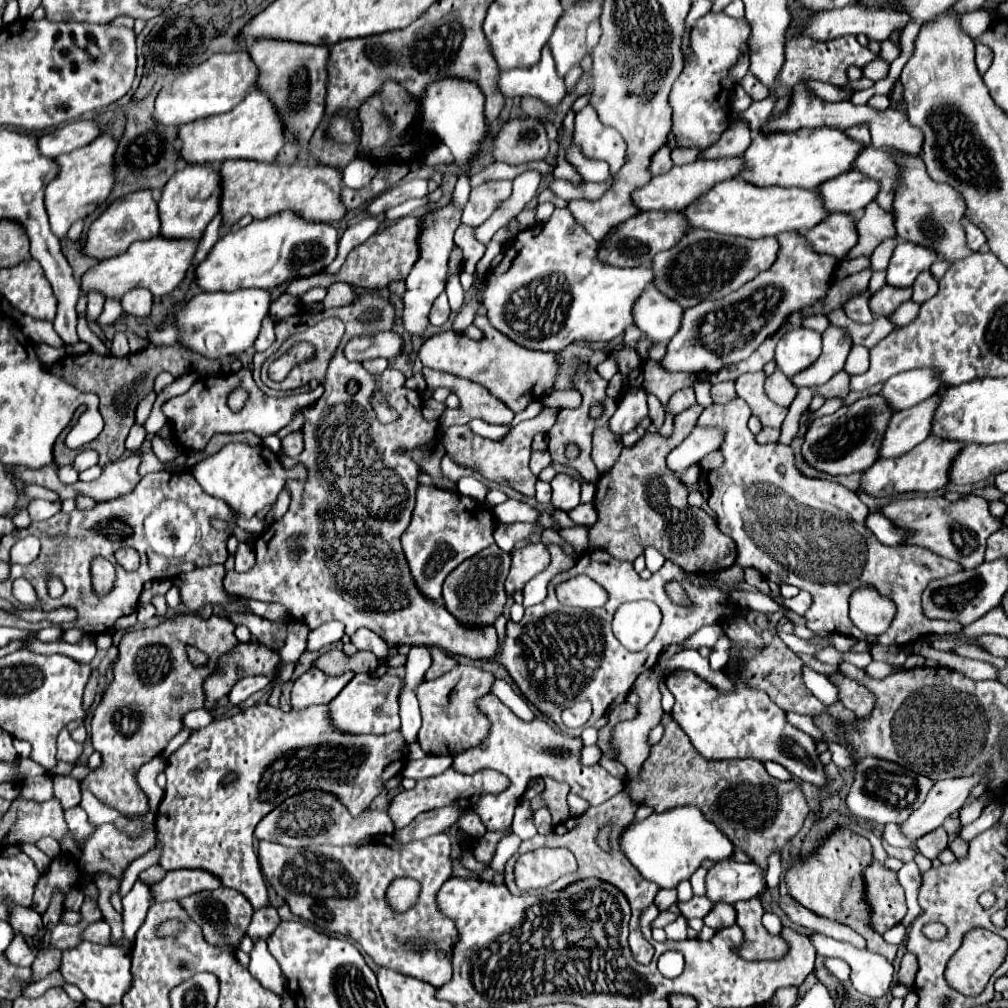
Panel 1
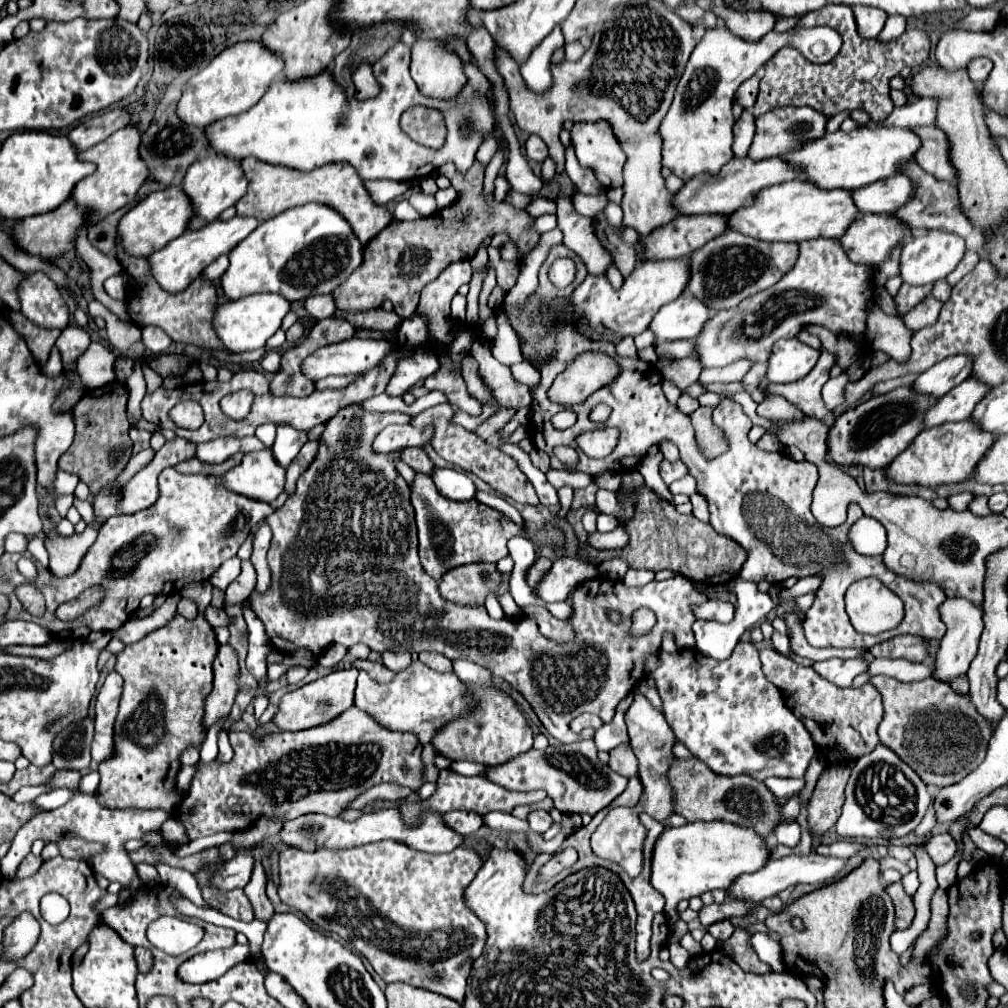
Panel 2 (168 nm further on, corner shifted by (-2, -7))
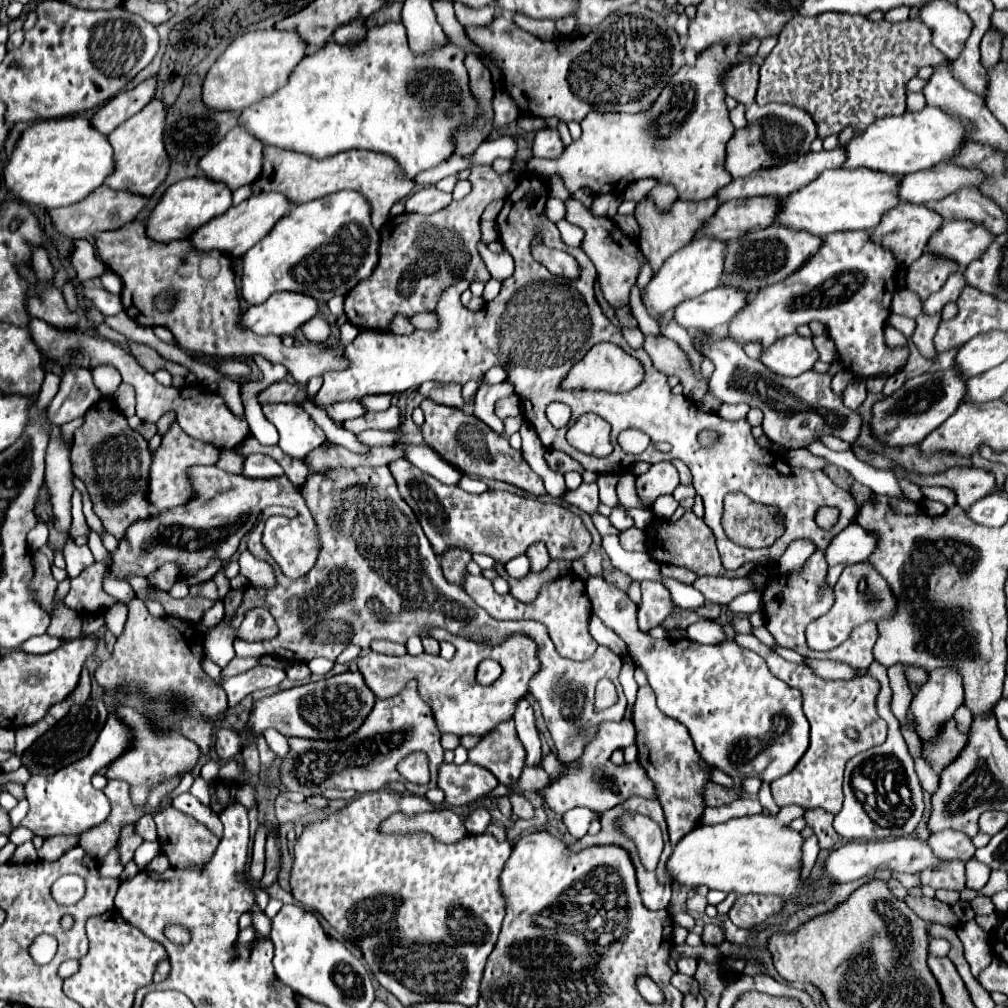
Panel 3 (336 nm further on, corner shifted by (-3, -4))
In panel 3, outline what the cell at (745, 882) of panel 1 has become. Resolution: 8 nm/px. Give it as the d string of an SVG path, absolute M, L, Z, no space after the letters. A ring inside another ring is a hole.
M904 836L904 838L896 838L896 840L882 840L882 842L848 842L836 850L832 850L824 868L826 868L826 876L834 878L836 882L852 882L852 880L870 876L876 870L890 870L896 874L922 874L924 870L938 868L944 862L946 860L934 856L932 848L924 840Z

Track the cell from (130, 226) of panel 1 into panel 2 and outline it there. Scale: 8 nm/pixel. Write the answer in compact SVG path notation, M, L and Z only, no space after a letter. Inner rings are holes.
M167 187L163 191L153 191L141 199L133 209L129 209L117 225L117 243L127 255L149 257L151 253L163 249L169 241L177 239L191 219L191 203L179 187Z

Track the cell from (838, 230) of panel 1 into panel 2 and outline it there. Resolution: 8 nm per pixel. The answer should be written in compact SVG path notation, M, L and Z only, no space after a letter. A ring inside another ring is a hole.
M859 215L851 229L839 237L845 253L857 265L881 263L895 245L903 243L911 229L891 215Z

